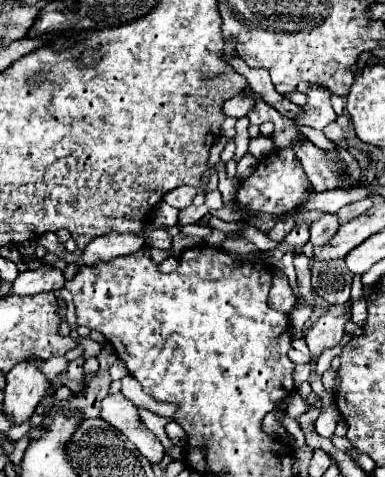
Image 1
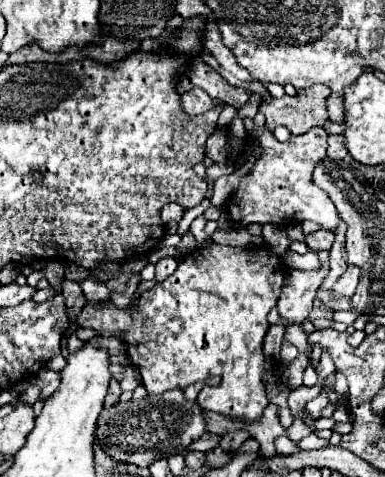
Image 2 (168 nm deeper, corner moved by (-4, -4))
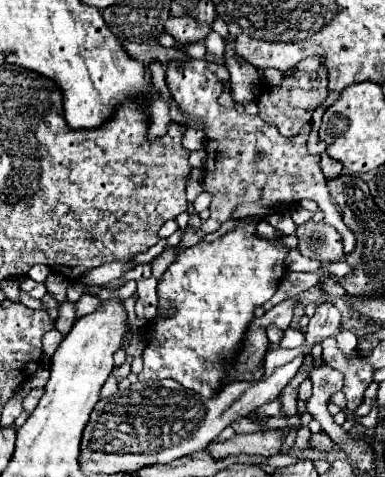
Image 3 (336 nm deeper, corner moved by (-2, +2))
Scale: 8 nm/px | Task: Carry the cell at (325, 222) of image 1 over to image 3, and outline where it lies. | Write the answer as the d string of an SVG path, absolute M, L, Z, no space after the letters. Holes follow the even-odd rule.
M308 221L300 225L296 229L296 237L298 237L298 251L308 259L316 259L322 263L334 263L346 257L342 249L342 237L338 235L334 227L330 227L324 221L320 223Z

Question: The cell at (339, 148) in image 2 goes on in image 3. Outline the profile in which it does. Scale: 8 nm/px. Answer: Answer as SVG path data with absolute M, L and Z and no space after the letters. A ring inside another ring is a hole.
M322 153L322 155L320 155L320 169L322 169L322 175L324 175L326 181L336 179L336 177L342 175L342 165L340 165L338 161L330 159L328 153Z

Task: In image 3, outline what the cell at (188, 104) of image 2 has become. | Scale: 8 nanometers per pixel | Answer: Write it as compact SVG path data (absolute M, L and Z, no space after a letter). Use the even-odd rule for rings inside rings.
M172 59L166 65L166 85L178 109L192 117L200 119L206 133L206 163L204 163L204 181L202 189L212 193L210 217L202 221L198 229L186 227L178 243L178 253L200 243L208 233L218 231L218 227L230 219L236 205L242 203L260 203L266 207L274 205L292 205L302 199L312 199L318 203L318 209L324 213L328 225L332 225L344 239L344 251L354 253L356 235L342 221L340 211L332 203L326 181L320 171L320 157L310 155L306 149L306 139L310 135L310 125L304 125L298 135L282 137L278 129L258 115L240 113L236 109L226 109L218 103L222 95L220 79L208 69L204 59ZM210 159L214 159L214 169L210 171Z

